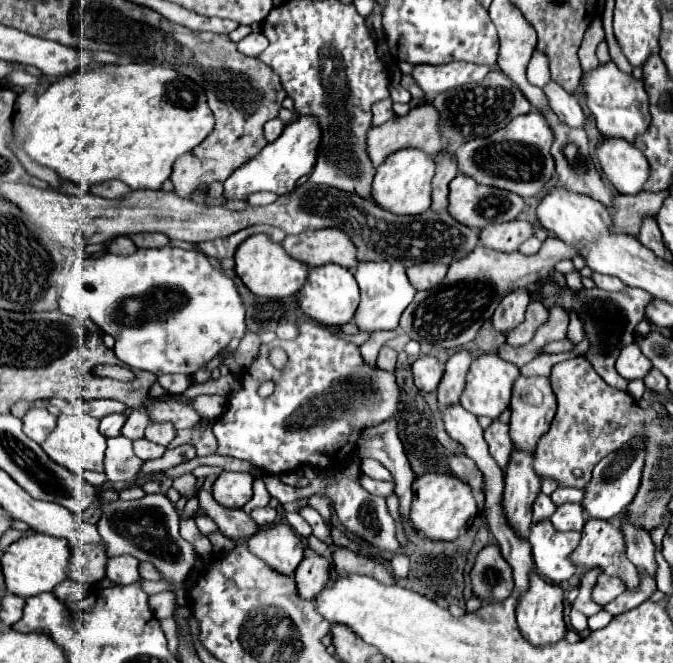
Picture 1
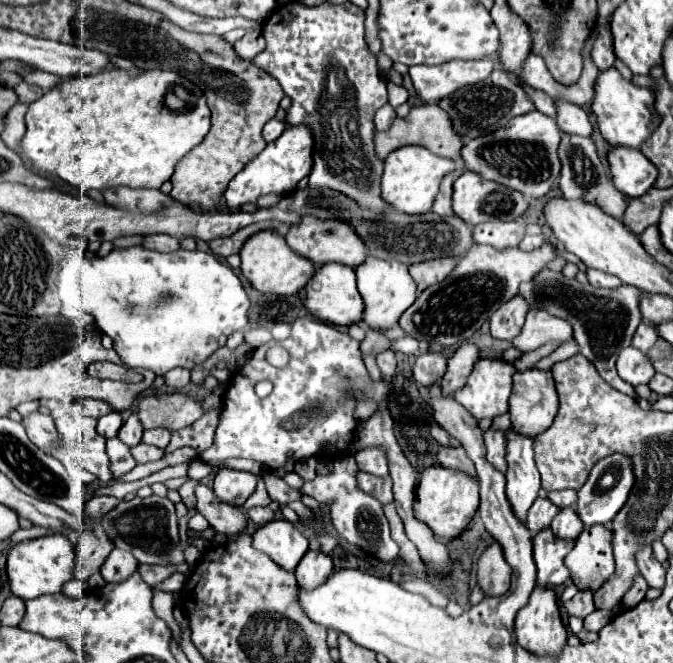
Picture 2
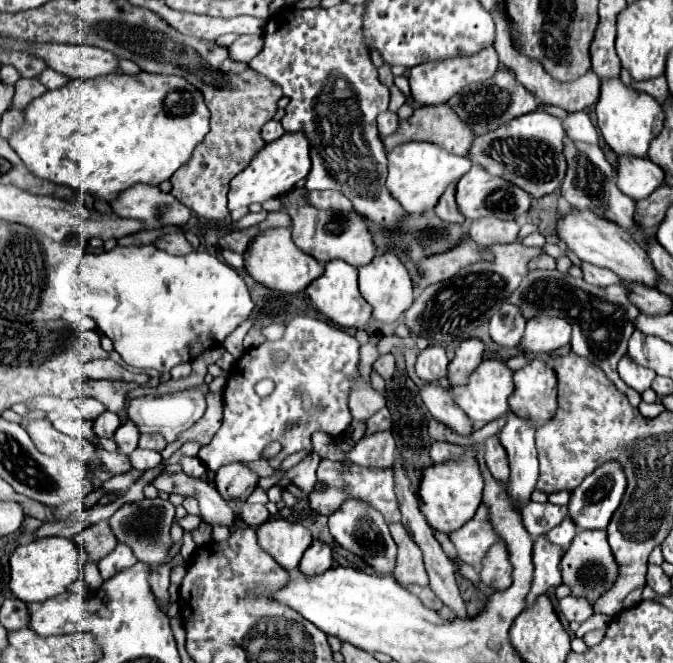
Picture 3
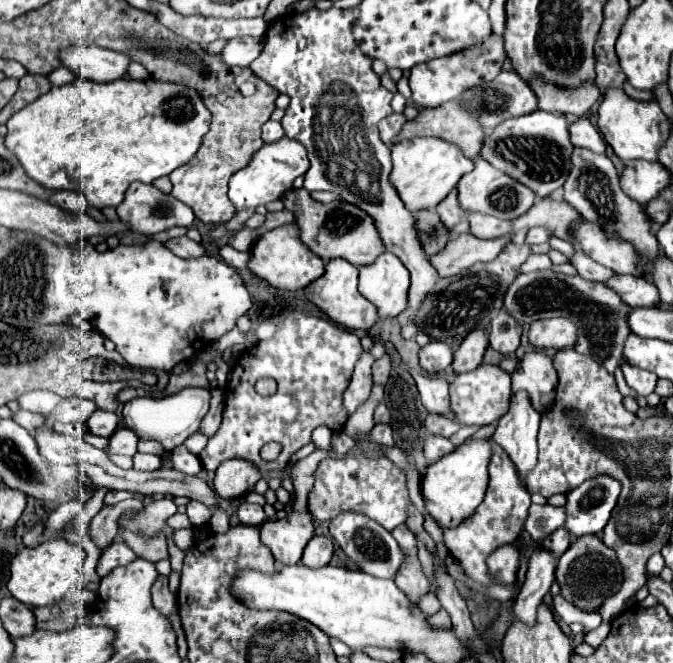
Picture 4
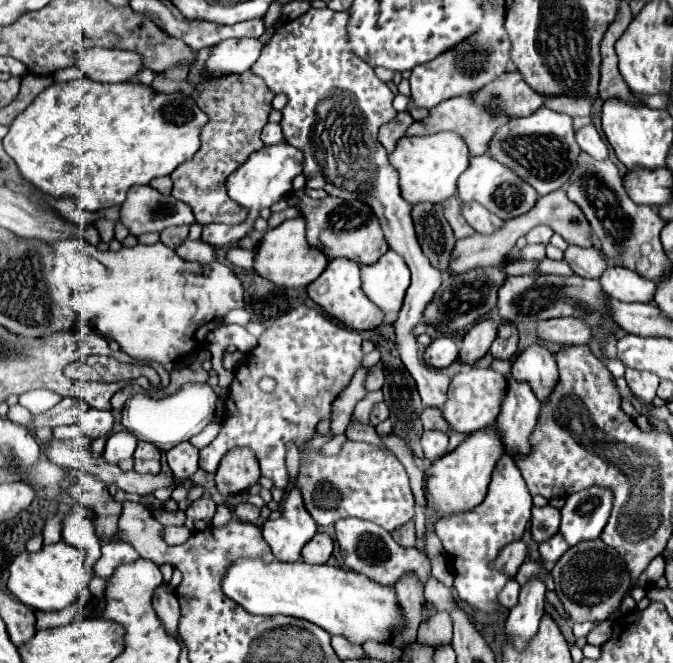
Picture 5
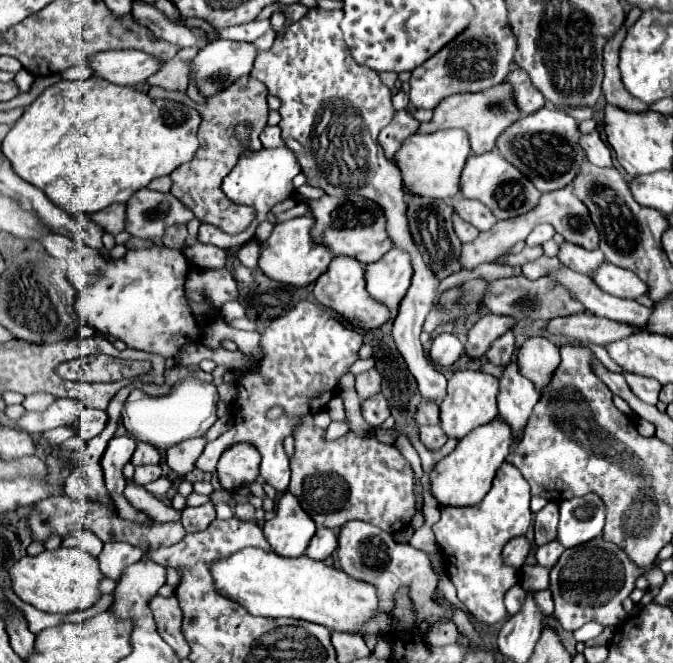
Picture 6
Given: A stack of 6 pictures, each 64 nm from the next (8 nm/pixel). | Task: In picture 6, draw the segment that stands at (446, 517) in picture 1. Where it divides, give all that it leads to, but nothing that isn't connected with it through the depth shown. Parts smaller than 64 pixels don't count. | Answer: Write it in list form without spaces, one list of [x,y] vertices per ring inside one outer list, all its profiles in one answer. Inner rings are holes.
[[[496,418],[476,430],[472,430],[468,436],[464,436],[452,454],[444,456],[430,472],[430,492],[440,502],[440,506],[472,506],[478,504],[486,494],[494,480],[496,470],[506,460],[510,446],[514,442],[510,426]]]

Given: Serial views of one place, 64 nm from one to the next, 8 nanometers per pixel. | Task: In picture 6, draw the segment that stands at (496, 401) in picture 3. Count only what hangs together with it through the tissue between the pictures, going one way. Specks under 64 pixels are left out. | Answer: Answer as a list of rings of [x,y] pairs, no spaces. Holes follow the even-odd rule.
[[[460,370],[454,372],[452,378],[448,380],[448,396],[440,404],[440,422],[442,430],[450,438],[462,438],[474,428],[492,422],[492,418],[498,416],[496,408],[496,396],[498,396],[498,378],[486,374],[486,372],[476,372],[476,370]]]

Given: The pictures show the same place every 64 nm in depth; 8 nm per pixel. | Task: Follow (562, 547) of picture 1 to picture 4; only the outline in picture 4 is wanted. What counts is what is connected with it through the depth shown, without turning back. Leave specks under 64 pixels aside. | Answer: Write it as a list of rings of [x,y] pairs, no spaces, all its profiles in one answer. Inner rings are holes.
[[[544,548],[534,550],[530,556],[530,568],[526,574],[526,582],[514,604],[516,620],[524,624],[534,624],[536,610],[544,594],[550,590],[552,582],[556,580],[554,574],[556,574],[556,556],[552,556]]]

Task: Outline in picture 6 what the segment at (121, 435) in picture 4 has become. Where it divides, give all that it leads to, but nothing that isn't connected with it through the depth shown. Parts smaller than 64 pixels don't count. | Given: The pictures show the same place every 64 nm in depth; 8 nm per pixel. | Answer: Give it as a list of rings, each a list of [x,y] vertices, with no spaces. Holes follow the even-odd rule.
[[[114,436],[108,442],[108,448],[102,456],[102,468],[106,478],[106,488],[110,494],[122,494],[124,492],[124,474],[122,468],[126,462],[130,462],[136,448],[136,440],[130,436]]]

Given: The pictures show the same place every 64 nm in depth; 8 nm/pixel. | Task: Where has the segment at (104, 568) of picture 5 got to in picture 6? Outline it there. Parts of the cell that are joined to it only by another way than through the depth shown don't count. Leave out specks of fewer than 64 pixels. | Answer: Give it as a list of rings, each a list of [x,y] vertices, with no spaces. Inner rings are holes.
[[[112,542],[112,544],[104,544],[102,554],[98,556],[98,564],[100,570],[104,572],[106,578],[118,580],[122,570],[138,560],[142,560],[144,552],[132,544],[126,542]]]

